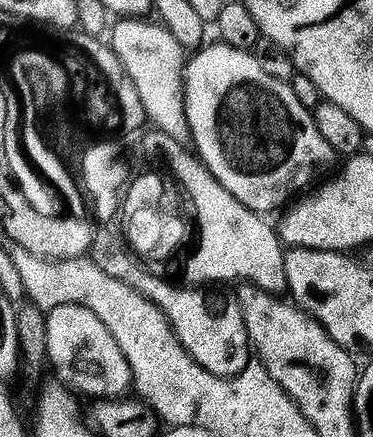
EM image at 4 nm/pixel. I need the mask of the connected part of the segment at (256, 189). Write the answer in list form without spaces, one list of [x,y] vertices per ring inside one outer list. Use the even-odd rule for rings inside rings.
[[[214,41],[211,47],[191,54],[184,76],[184,98],[189,138],[192,143],[194,139],[193,150],[197,158],[214,174],[216,181],[220,181],[220,185],[240,201],[240,205],[257,211],[263,217],[269,216],[269,211],[281,212],[295,196],[307,190],[305,187],[313,179],[321,180],[321,175],[336,162],[332,145],[328,145],[328,141],[320,137],[320,129],[316,129],[312,111],[300,103],[290,83],[268,77],[251,52],[232,49],[227,43]]]

